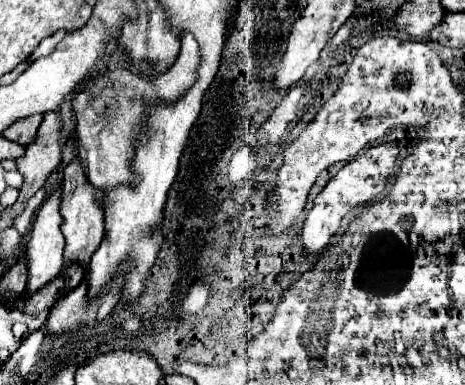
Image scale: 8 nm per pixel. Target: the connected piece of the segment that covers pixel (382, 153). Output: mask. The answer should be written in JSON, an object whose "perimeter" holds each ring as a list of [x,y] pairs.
{"perimeter":[[[387,142],[387,144],[367,148],[361,156],[357,156],[353,162],[345,164],[327,182],[327,186],[319,192],[319,196],[315,198],[313,208],[309,210],[309,214],[305,218],[303,232],[301,232],[303,254],[313,256],[313,254],[321,252],[329,244],[329,240],[335,236],[335,232],[339,230],[341,220],[345,218],[345,214],[349,214],[349,210],[371,202],[373,198],[377,198],[385,190],[387,178],[395,172],[395,162],[397,162],[399,154],[401,154],[401,144],[399,142]]]}

